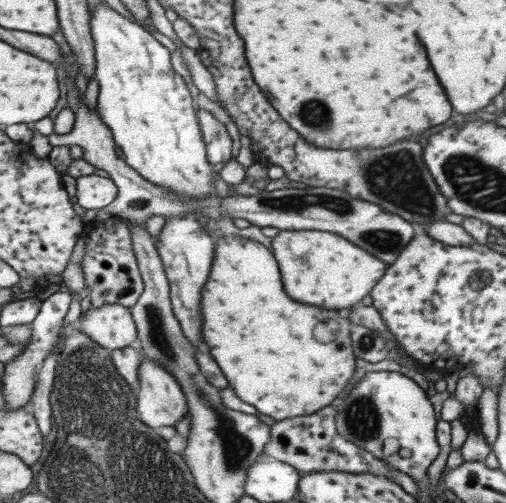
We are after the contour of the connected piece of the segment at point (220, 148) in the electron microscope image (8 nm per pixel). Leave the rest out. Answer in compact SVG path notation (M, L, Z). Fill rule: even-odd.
M196 108L196 120L204 142L206 160L211 164L225 163L232 155L232 143L222 123L214 119L208 111Z

